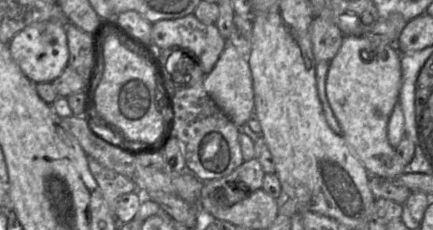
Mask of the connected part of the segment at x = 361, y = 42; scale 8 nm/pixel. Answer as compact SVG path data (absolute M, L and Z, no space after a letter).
M344 36L340 49L329 62L326 96L342 129L342 136L371 176L394 179L407 170L389 143L387 126L399 101L401 53L393 43L372 37Z

